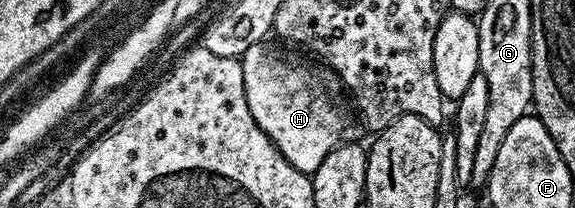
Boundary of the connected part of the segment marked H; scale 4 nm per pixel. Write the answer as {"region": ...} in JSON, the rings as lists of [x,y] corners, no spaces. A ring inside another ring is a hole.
{"region":[[[262,41],[251,45],[247,53],[240,55],[241,68],[243,69],[243,89],[247,93],[247,109],[251,109],[251,117],[263,133],[277,147],[279,153],[295,169],[312,173],[323,165],[323,157],[331,153],[339,144],[354,138],[353,123],[349,120],[350,108],[341,104],[340,95],[343,95],[341,78],[330,67],[320,62],[308,63],[297,55],[292,55],[284,46],[272,47],[269,41]]]}

